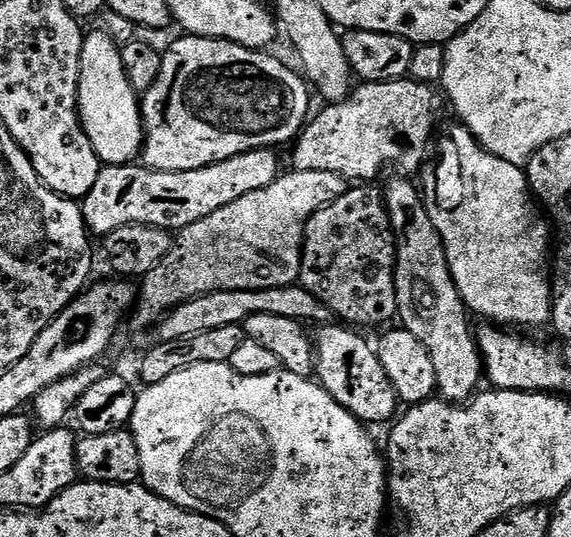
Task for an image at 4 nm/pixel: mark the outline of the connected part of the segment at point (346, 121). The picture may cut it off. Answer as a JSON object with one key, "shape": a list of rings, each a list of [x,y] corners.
{"shape":[[[411,77],[355,86],[350,98],[342,103],[326,103],[323,111],[318,116],[315,114],[298,132],[298,138],[292,143],[293,170],[336,173],[348,181],[374,181],[385,167],[398,166],[403,176],[413,176],[413,171],[421,169],[426,159],[426,150],[429,147],[431,150],[436,135],[434,114],[438,111],[438,103],[434,100],[434,90],[431,84],[418,83]]]}

